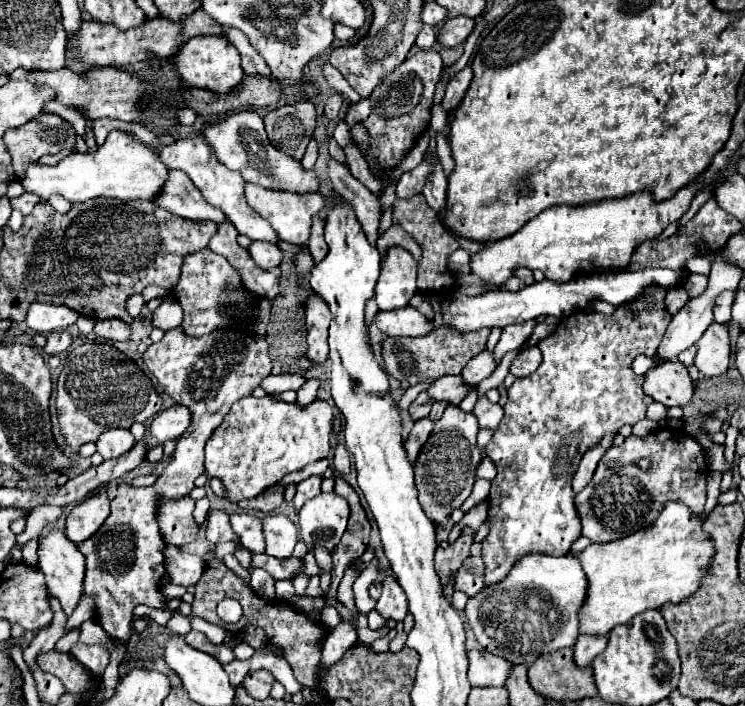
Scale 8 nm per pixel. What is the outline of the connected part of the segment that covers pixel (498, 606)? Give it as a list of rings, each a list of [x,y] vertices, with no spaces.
[[[574,554],[560,558],[524,556],[510,574],[494,586],[486,586],[466,604],[468,622],[482,650],[530,666],[542,654],[574,646],[580,636],[578,614],[588,594],[588,578]]]

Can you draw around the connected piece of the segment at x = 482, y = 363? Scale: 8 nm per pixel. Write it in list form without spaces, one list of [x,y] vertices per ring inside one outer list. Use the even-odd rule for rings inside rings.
[[[484,350],[484,352],[480,352],[480,356],[474,356],[464,366],[462,378],[464,378],[466,384],[480,384],[484,378],[488,378],[496,370],[496,366],[498,366],[498,362],[496,362],[494,354]]]

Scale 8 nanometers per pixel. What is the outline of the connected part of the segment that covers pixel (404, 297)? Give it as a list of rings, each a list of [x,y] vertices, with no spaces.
[[[390,246],[380,264],[380,278],[376,282],[378,308],[380,310],[398,310],[398,308],[408,306],[412,294],[416,292],[416,272],[418,272],[418,264],[408,250],[400,248],[400,246]]]

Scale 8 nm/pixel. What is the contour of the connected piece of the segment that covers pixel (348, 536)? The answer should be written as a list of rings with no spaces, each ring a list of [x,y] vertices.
[[[340,476],[336,478],[336,486],[334,490],[344,496],[350,504],[350,520],[348,520],[348,528],[342,536],[342,540],[336,544],[336,548],[332,550],[332,582],[330,582],[330,590],[326,594],[326,598],[330,602],[338,602],[336,600],[336,588],[344,576],[344,570],[348,568],[352,556],[362,556],[368,540],[370,540],[370,522],[366,518],[366,512],[360,504],[360,498],[356,494],[356,490],[342,480]]]

